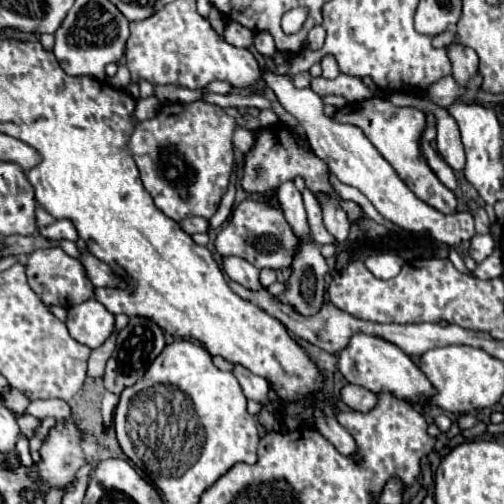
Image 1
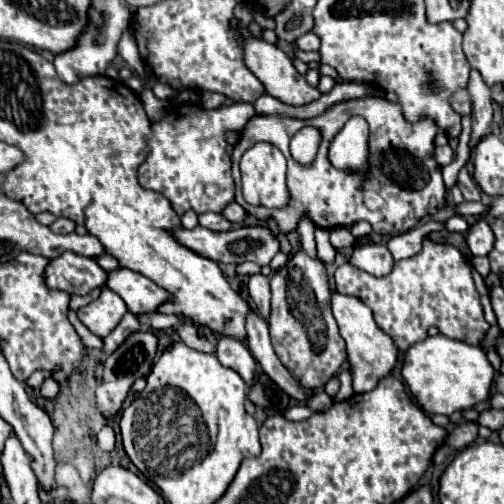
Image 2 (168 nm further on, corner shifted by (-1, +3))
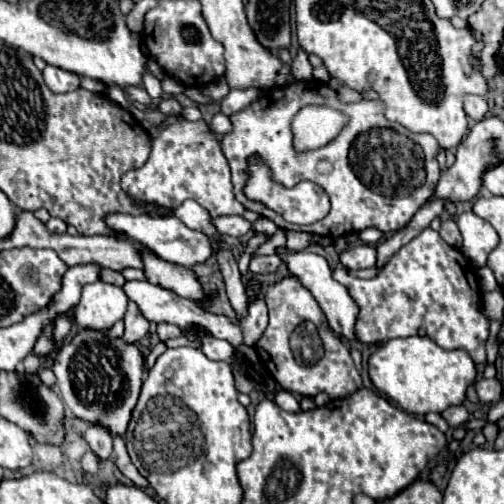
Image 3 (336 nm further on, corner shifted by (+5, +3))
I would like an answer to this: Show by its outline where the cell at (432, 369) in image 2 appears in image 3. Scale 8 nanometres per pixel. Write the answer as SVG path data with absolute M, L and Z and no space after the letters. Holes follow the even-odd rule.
M409 336L379 346L369 358L369 376L377 390L395 400L403 410L425 416L463 404L467 386L475 382L477 368L465 350L445 350L429 336Z

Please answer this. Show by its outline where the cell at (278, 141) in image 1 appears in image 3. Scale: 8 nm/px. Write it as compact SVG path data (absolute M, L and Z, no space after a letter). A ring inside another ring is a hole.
M301 80L291 82L281 88L271 88L259 100L249 104L249 108L231 116L233 130L223 136L221 146L223 154L231 164L233 174L233 192L235 198L251 212L273 220L283 230L297 230L309 232L329 238L347 236L351 232L359 232L363 228L377 228L383 234L391 234L401 230L411 216L423 206L435 192L439 180L439 164L435 154L439 144L431 134L415 134L403 128L401 124L393 124L385 118L385 104L381 100L361 100L353 104L343 104L337 98L337 92L331 90L327 84L317 80ZM307 104L315 106L329 106L349 116L347 126L339 132L335 140L329 144L297 154L291 142L291 120L295 114L305 108ZM247 154L259 154L269 168L273 170L273 178L287 188L295 186L301 180L309 180L319 184L331 200L329 214L305 228L297 224L289 224L277 216L277 212L265 210L265 206L257 202L247 202L243 194L243 186L247 180L245 164ZM365 200L371 200L373 206L367 206Z

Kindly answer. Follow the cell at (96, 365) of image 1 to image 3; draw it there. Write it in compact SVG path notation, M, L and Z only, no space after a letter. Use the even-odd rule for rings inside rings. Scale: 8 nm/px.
M129 302L129 306L127 306L123 322L125 322L125 332L123 332L121 340L125 344L135 344L149 332L149 322L141 316L141 312L137 310L137 304L133 304L133 302Z

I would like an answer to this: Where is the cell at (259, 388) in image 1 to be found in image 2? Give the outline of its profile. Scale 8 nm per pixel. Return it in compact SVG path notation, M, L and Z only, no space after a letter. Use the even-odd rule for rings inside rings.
M223 336L217 340L215 350L219 362L231 370L235 370L249 386L255 378L255 358L251 356L247 344L243 340L235 340L231 336Z

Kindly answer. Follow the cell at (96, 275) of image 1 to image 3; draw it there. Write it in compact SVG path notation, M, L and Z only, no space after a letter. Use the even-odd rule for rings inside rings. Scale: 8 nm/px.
M127 280L123 284L123 292L127 294L129 300L133 300L139 306L139 312L149 320L149 322L169 322L169 324L177 324L179 328L187 330L187 328L205 328L211 336L215 338L223 338L227 342L231 342L233 346L239 346L243 342L243 334L241 328L237 324L231 324L225 316L217 316L211 312L201 310L195 302L185 300L181 296L177 296L175 292L169 292L165 288L159 288L155 284L149 284L147 280Z

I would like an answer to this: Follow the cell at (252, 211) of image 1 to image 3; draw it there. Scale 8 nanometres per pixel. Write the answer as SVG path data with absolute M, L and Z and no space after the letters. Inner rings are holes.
M109 214L105 218L105 222L109 224L109 228L127 234L127 238L145 244L147 248L151 248L157 256L161 256L163 260L181 264L181 266L189 266L193 268L195 264L203 264L211 258L213 248L211 248L211 238L201 232L201 230L191 230L185 228L185 224L181 224L181 220L177 220L175 216L151 216L151 214L141 214L141 216L129 216L129 214Z

